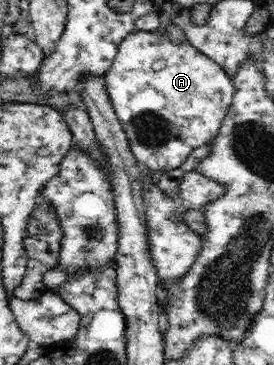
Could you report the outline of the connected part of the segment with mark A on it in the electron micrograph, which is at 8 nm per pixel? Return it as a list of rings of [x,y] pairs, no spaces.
[[[134,29],[119,44],[112,66],[105,71],[107,94],[125,130],[131,151],[141,168],[169,171],[178,168],[195,148],[209,143],[220,130],[234,96],[230,75],[200,50],[187,43],[172,43],[168,34]]]

